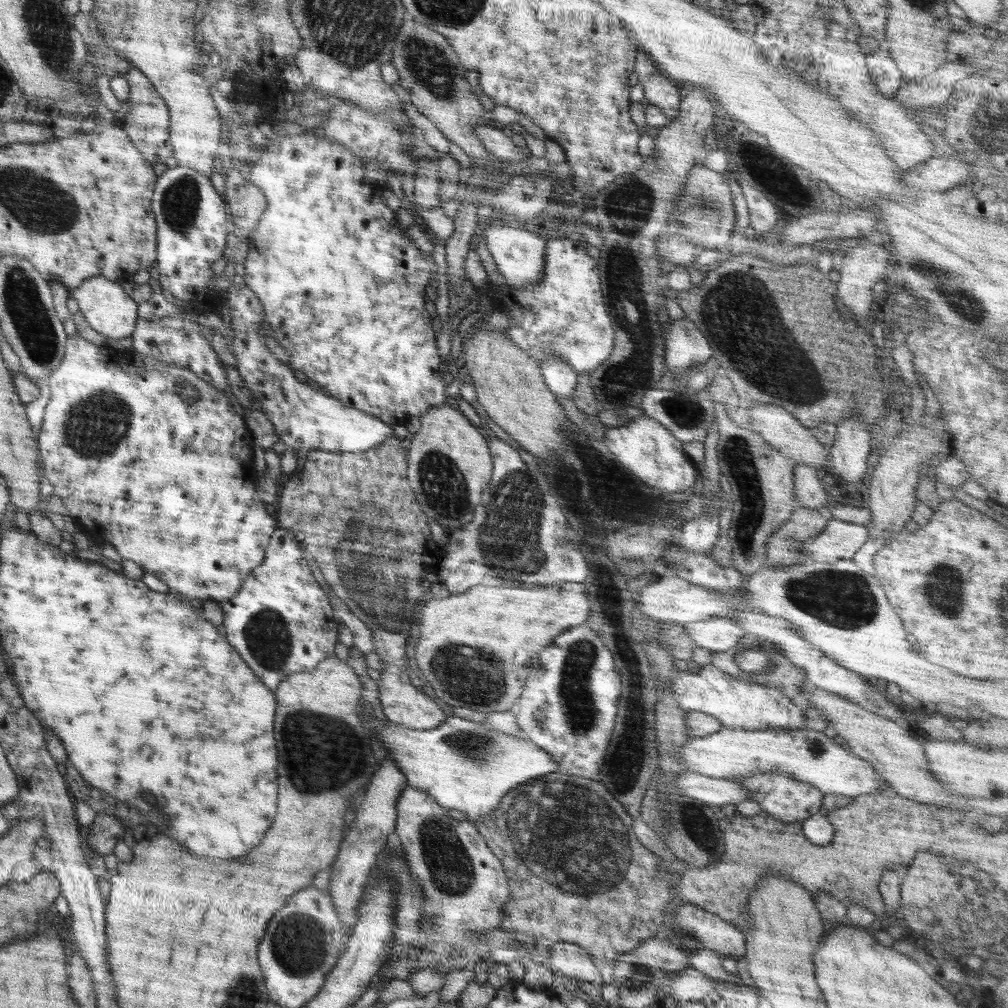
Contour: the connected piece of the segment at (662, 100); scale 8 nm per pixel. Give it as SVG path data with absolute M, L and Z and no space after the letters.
M641 49L636 55L633 72L638 75L638 82L643 86L644 96L649 105L662 109L669 122L675 120L681 104L678 85L658 68L648 53Z

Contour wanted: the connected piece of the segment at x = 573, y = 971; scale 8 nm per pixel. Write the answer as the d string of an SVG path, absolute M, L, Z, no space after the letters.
M576 943L554 944L550 947L550 957L545 962L554 971L558 970L567 977L576 976L580 980L594 982L598 988L604 985L602 975L592 961L592 957Z

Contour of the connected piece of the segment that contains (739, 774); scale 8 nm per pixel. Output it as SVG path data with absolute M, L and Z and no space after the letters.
M722 728L706 737L688 738L678 750L686 770L714 778L744 778L756 772L782 772L794 780L816 786L824 795L857 797L882 791L888 782L854 753L845 750L824 732L808 729L742 730Z

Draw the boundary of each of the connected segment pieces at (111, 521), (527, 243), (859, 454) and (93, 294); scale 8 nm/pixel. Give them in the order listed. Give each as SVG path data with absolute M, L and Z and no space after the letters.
M78 333L67 336L66 351L59 365L60 368L56 367L56 372L52 371L47 379L51 394L38 436L40 452L44 459L44 474L54 488L53 493L60 496L64 506L84 531L92 530L94 534L98 532L107 543L116 548L116 552L123 559L140 564L145 573L160 578L166 587L170 586L170 590L186 594L188 600L198 598L218 603L231 600L242 588L250 571L260 566L260 562L264 560L264 550L278 524L276 520L272 520L272 516L268 516L269 513L263 506L264 502L256 494L256 485L260 477L255 472L252 459L256 444L252 442L251 433L246 428L243 417L235 412L229 397L182 366L160 362L134 350L123 351L106 345L96 346L91 341L84 340Z
M497 217L497 221L484 228L482 236L486 240L486 246L498 270L506 279L506 283L520 289L524 285L532 286L532 284L542 281L542 277L544 277L544 263L546 263L544 260L546 242L544 235L506 226L504 222L500 221L500 217Z
M849 415L838 422L837 434L830 450L830 469L847 483L866 481L866 468L872 439L862 418Z
M92 276L84 280L79 288L74 288L69 292L69 296L76 299L79 311L82 312L86 322L106 338L128 338L132 336L138 320L138 304L118 286L117 281L108 280L102 276Z

